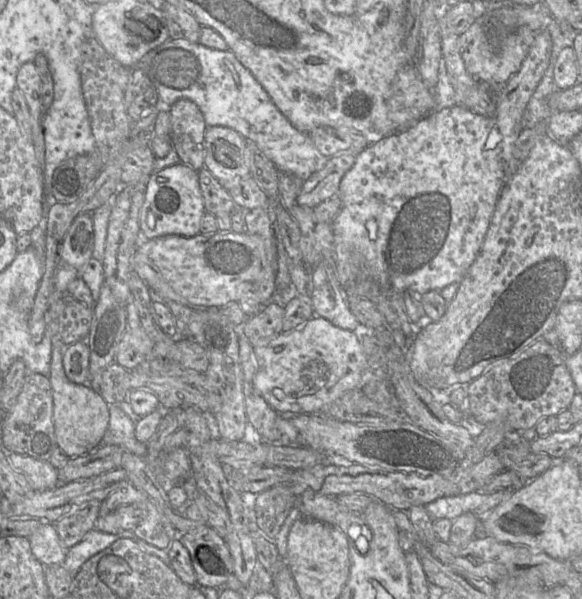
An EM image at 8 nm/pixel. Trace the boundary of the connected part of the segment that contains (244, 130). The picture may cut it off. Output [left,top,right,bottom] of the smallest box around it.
[137,39,329,180]

